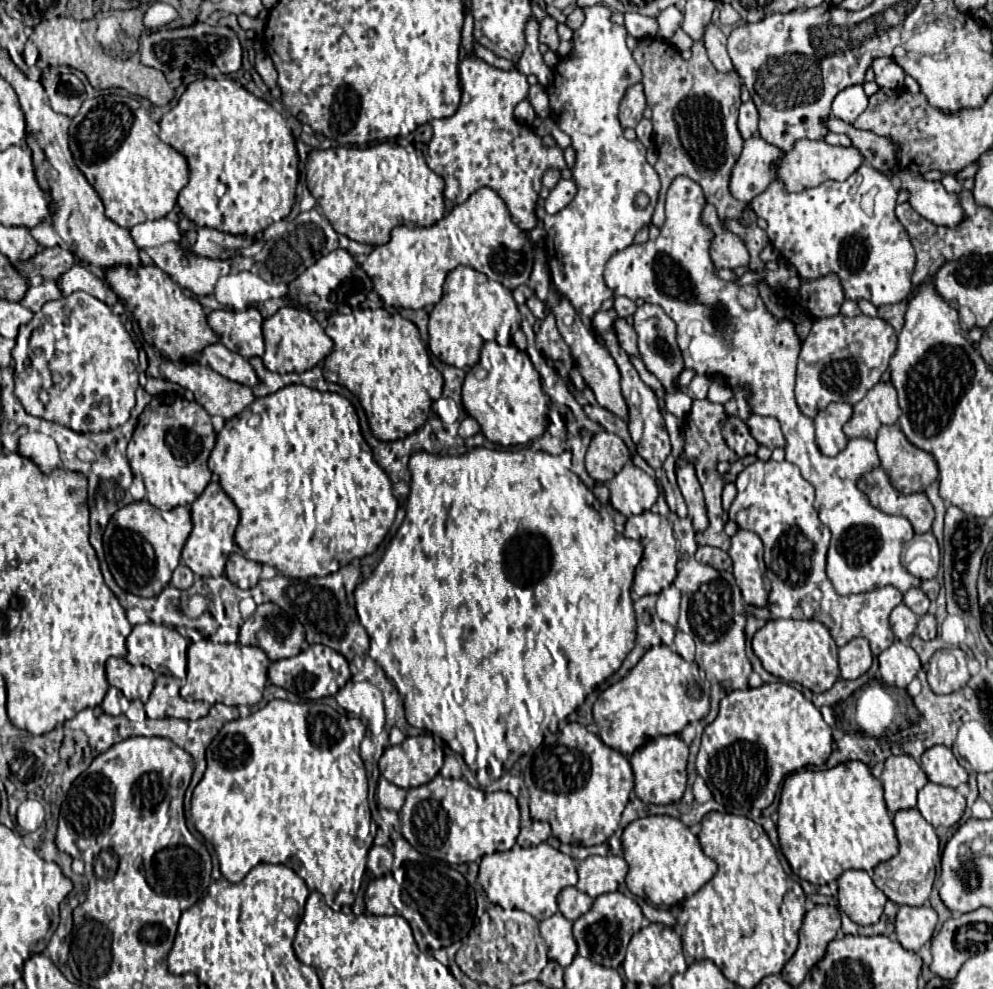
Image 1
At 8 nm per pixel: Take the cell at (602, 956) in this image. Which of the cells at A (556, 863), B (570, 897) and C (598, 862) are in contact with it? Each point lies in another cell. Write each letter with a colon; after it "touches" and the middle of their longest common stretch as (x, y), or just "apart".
A: apart
B: touches (586, 912)
C: touches (603, 894)

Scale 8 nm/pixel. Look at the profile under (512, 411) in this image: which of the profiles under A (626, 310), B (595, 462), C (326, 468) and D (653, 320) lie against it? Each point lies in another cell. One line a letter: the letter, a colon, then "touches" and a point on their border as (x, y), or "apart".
A: apart
B: apart
C: apart
D: apart

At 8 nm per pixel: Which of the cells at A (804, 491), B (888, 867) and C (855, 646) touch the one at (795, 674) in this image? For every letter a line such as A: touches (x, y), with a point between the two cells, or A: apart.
A: touches (811, 619)
B: apart
C: touches (838, 662)

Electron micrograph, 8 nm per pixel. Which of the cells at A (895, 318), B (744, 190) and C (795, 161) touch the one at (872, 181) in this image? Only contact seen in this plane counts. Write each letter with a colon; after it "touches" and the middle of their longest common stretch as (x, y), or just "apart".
A: touches (891, 304)
B: touches (762, 192)
C: touches (819, 183)

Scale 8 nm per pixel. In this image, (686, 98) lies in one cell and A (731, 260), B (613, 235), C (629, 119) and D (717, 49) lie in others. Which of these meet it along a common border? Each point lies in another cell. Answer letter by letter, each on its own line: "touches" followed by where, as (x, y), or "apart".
A: touches (716, 212)
B: touches (658, 192)
C: touches (643, 93)
D: touches (711, 61)

